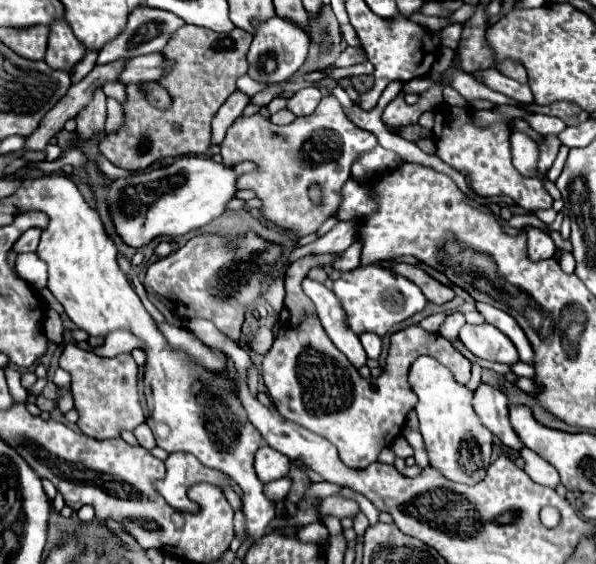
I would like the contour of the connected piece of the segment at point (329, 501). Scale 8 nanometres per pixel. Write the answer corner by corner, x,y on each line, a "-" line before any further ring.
327,496
321,500
319,510
321,510
319,522
323,522
323,514
333,514
337,518
343,518
343,516
353,518
359,512
359,506
357,506
357,502
343,498
343,496

